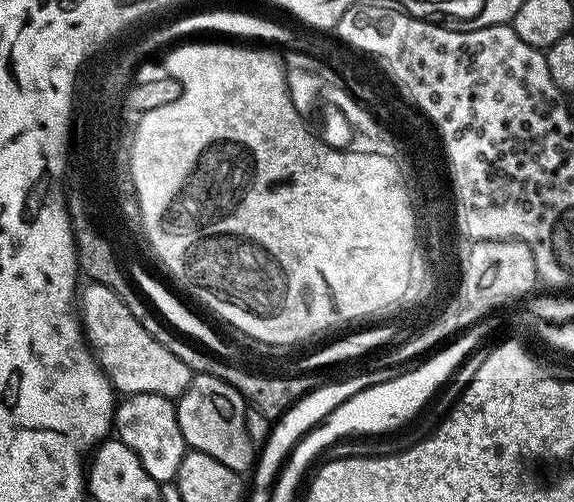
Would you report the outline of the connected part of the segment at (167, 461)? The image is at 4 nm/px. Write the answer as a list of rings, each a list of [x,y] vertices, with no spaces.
[[[134,393],[125,396],[114,410],[114,433],[146,467],[155,481],[175,481],[176,472],[182,463],[186,446],[182,427],[178,427],[176,406],[171,400],[153,393]]]

